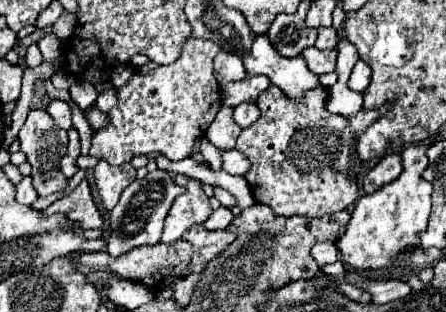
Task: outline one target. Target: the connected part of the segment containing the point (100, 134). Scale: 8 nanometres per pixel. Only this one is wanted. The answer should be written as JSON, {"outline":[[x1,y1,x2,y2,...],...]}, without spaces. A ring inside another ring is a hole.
{"outline":[[189,37,185,43,185,49,181,57,171,63,153,69,147,75,135,73,123,87,117,89,119,93,119,105,109,111,109,127,97,131,93,135,93,145,91,145,91,155,105,159,109,165,123,165,131,161,137,155,147,155,147,153,161,153,167,159,185,159,191,155,191,149,199,137,203,137,205,129,209,123,215,119,217,111,221,109,221,95,219,95,219,85,213,77,213,57,219,53,217,43,207,41,207,39,195,39]]}

